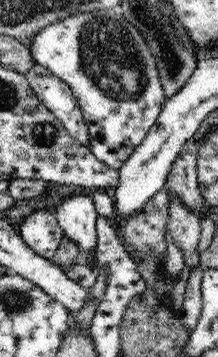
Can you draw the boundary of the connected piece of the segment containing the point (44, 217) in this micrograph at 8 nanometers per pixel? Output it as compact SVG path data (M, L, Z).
M40 209L27 216L19 226L19 234L36 254L47 259L53 258L64 237L58 219L48 209Z

